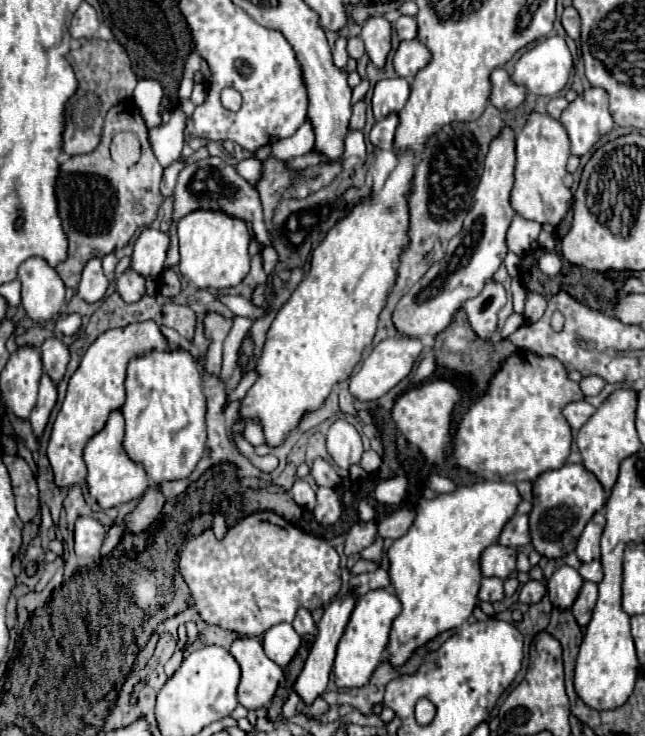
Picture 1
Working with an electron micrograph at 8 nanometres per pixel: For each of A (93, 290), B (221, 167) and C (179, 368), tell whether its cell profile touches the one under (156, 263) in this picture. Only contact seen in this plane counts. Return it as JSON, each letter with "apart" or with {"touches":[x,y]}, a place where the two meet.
{"A":"apart","B":{"touches":[167,251]},"C":"apart"}

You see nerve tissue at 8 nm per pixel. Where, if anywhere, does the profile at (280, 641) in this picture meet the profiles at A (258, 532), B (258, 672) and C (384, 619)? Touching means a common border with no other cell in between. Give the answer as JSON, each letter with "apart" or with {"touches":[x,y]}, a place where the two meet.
{"A":{"touches":[274,625]},"B":{"touches":[269,657]},"C":"apart"}

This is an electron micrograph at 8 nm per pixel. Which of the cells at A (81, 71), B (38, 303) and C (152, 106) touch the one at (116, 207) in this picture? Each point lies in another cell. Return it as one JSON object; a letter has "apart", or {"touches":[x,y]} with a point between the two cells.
{"A":{"touches":[103,123]},"B":{"touches":[60,278]},"C":{"touches":[139,113]}}

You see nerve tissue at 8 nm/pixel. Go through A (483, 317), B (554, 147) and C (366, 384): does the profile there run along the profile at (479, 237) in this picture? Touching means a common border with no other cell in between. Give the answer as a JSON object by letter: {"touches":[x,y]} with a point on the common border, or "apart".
{"A":{"touches":[478,292]},"B":{"touches":[513,174]},"C":{"touches":[410,337]}}

